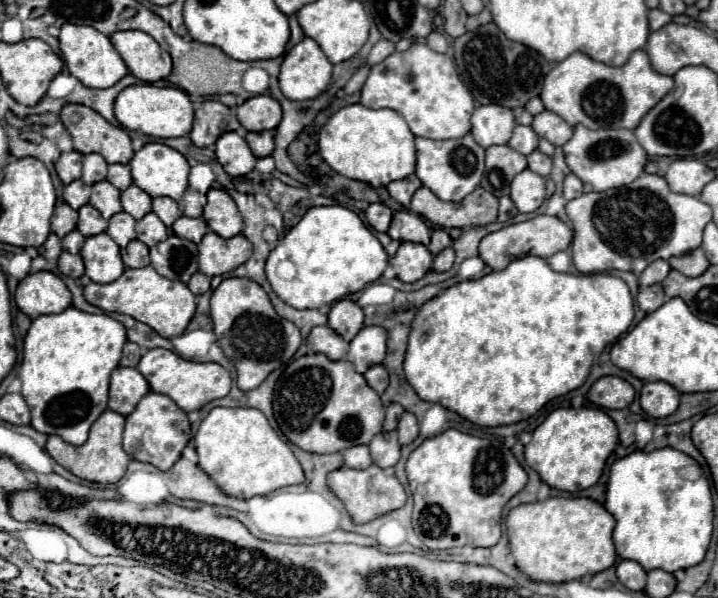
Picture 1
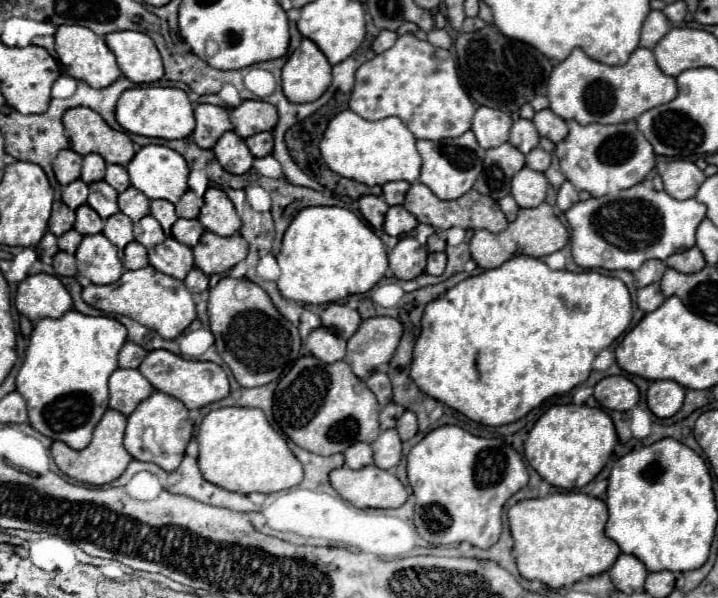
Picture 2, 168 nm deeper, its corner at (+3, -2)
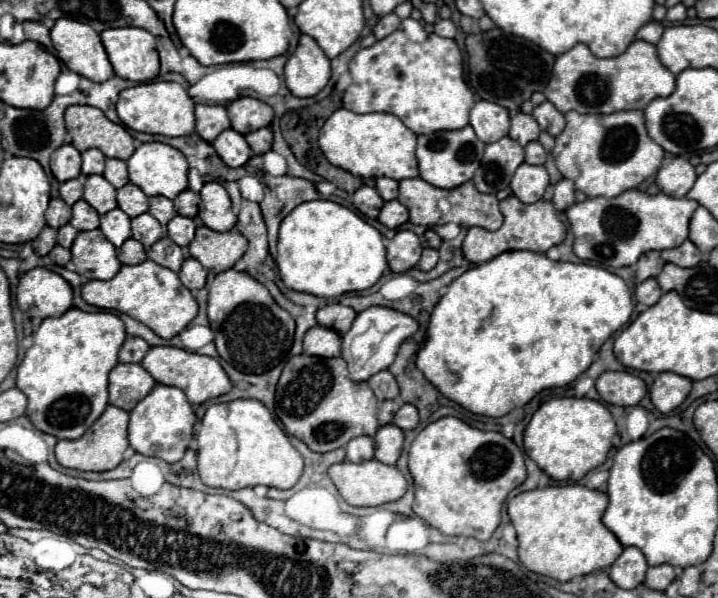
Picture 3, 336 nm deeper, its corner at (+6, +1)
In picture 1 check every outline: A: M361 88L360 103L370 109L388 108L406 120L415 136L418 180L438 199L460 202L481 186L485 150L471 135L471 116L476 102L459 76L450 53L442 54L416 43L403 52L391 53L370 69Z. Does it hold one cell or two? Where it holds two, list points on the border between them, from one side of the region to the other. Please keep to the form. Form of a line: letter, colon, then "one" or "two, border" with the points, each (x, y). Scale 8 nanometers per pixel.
A: two, border (470, 134), (466, 133), (458, 138), (448, 139), (434, 139), (421, 136), (415, 138)

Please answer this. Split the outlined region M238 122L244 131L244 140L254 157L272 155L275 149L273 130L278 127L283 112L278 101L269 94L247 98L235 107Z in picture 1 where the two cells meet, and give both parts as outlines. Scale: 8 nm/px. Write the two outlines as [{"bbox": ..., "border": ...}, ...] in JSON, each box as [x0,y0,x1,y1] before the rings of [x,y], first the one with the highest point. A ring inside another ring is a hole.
[{"bbox":[235,94,283,132],"border":[[[269,94],[247,98],[235,111],[244,132],[274,130],[283,116],[281,105]]]},{"bbox":[244,130,275,158],"border":[[[273,130],[260,132],[244,132],[244,140],[250,146],[251,153],[254,157],[262,158],[272,155],[275,149]]]}]

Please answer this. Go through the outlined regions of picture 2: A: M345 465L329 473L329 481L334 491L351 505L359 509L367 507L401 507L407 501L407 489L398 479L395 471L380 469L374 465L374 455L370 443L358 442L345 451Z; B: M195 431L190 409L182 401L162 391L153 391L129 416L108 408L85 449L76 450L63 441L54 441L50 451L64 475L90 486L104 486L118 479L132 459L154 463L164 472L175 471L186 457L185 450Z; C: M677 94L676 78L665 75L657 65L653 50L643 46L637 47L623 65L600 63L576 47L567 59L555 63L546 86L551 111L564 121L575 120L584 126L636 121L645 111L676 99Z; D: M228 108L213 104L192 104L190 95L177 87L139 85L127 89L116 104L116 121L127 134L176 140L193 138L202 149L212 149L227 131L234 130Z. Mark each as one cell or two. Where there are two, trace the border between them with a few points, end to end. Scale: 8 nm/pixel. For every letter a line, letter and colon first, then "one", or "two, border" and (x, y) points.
A: two, border (373, 464), (356, 469), (345, 465)
B: two, border (128, 416), (123, 433), (123, 445), (133, 458)
C: one
D: two, border (195, 105), (193, 107), (195, 126), (189, 135), (190, 137)

